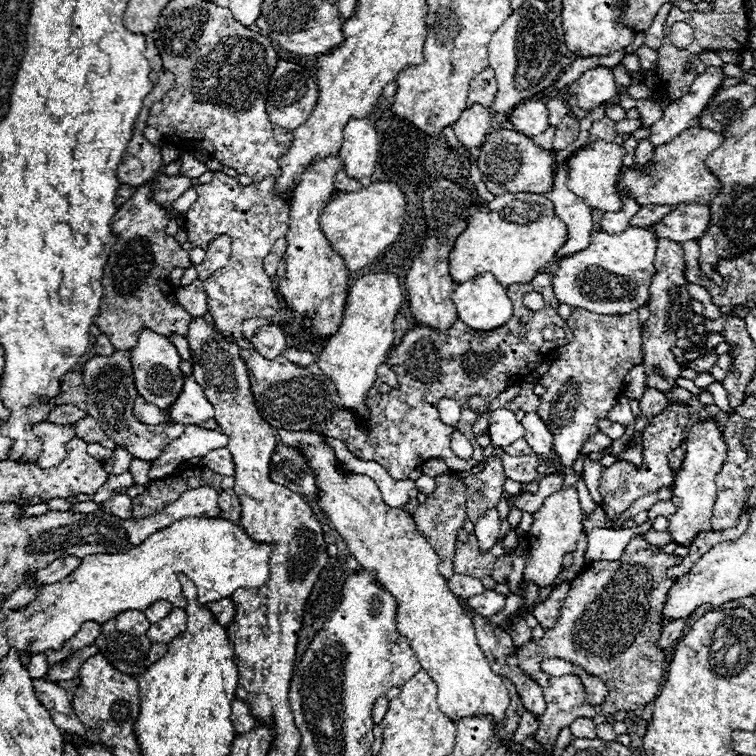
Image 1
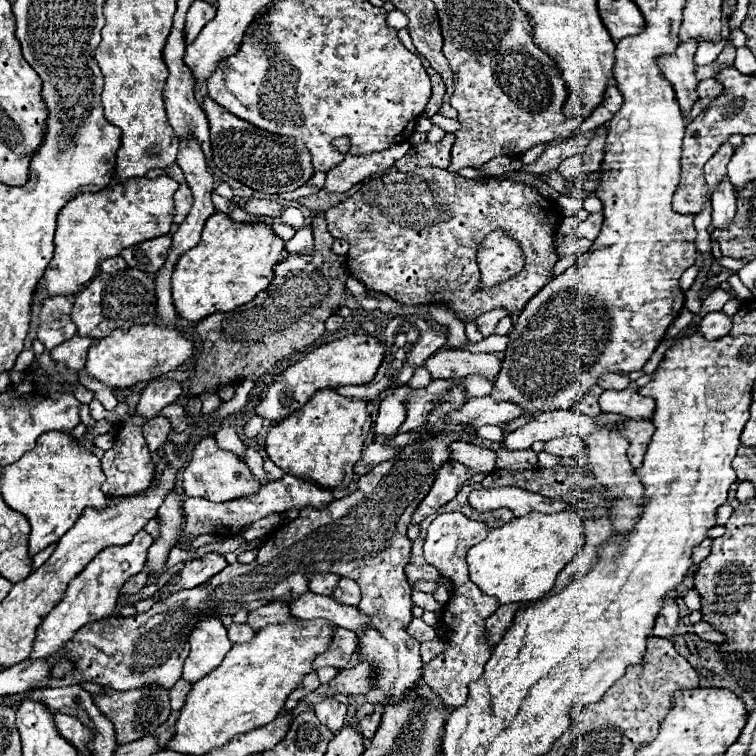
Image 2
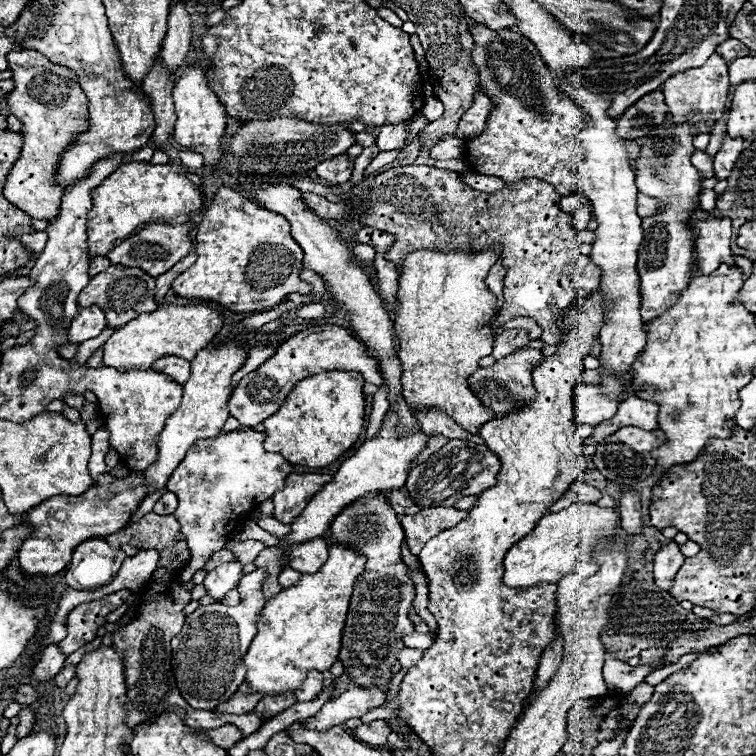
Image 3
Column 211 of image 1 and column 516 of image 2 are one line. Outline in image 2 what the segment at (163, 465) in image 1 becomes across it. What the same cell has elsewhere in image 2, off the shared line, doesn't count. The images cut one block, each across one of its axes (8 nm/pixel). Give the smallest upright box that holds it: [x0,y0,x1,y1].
[502,410,594,452]

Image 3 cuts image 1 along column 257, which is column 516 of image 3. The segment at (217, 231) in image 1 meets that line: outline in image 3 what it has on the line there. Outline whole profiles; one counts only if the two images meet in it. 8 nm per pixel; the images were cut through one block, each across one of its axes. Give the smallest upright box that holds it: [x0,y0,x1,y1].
[360,166,600,344]

